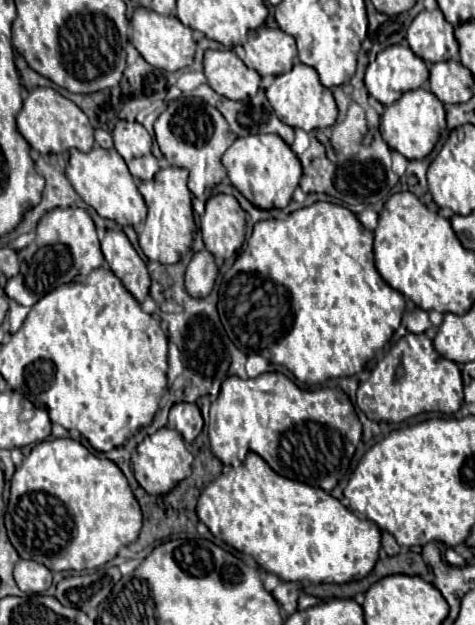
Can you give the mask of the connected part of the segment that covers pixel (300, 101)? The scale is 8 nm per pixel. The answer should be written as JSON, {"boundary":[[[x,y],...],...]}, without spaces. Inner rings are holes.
{"boundary":[[[296,63],[292,67],[292,71],[288,71],[284,75],[278,75],[274,79],[274,83],[266,89],[266,97],[272,105],[272,109],[276,111],[278,119],[282,119],[290,127],[304,129],[306,133],[310,133],[314,129],[330,127],[330,125],[334,125],[334,121],[338,117],[338,109],[336,109],[332,91],[322,87],[322,83],[318,79],[318,73],[304,63]]]}

